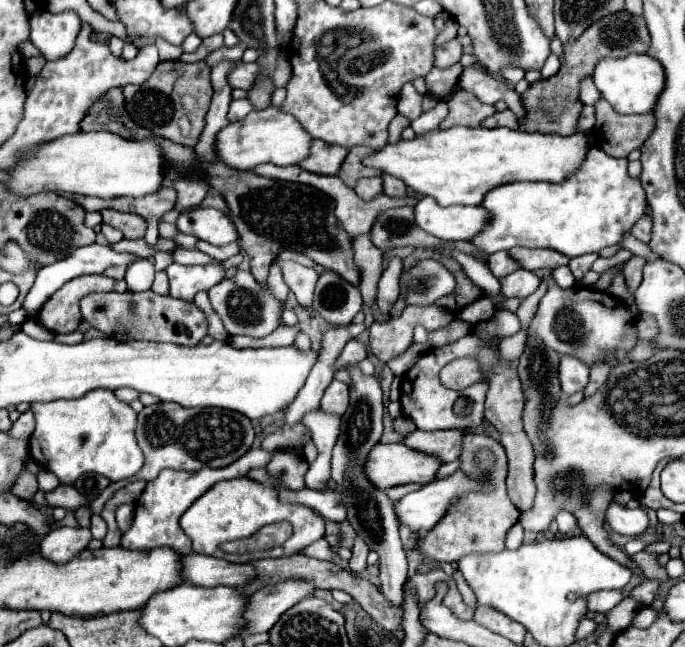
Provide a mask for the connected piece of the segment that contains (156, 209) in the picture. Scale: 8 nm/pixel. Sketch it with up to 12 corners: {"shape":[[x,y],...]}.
{"shape":[[175,189],[145,197],[83,197],[85,211],[137,213],[148,224],[145,240],[155,245],[160,218],[173,209]]}

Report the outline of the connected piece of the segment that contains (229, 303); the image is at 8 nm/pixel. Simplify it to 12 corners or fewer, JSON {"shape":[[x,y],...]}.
{"shape":[[249,271],[207,293],[233,335],[265,337],[285,303]]}

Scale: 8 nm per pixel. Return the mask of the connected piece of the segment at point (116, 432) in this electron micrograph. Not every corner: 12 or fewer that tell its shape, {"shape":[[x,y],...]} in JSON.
{"shape":[[113,391],[35,403],[35,463],[61,483],[143,467]]}

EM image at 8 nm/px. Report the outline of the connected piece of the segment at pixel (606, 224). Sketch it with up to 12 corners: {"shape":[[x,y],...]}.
{"shape":[[591,147],[561,183],[485,195],[485,255],[615,245],[645,215],[627,159]]}

